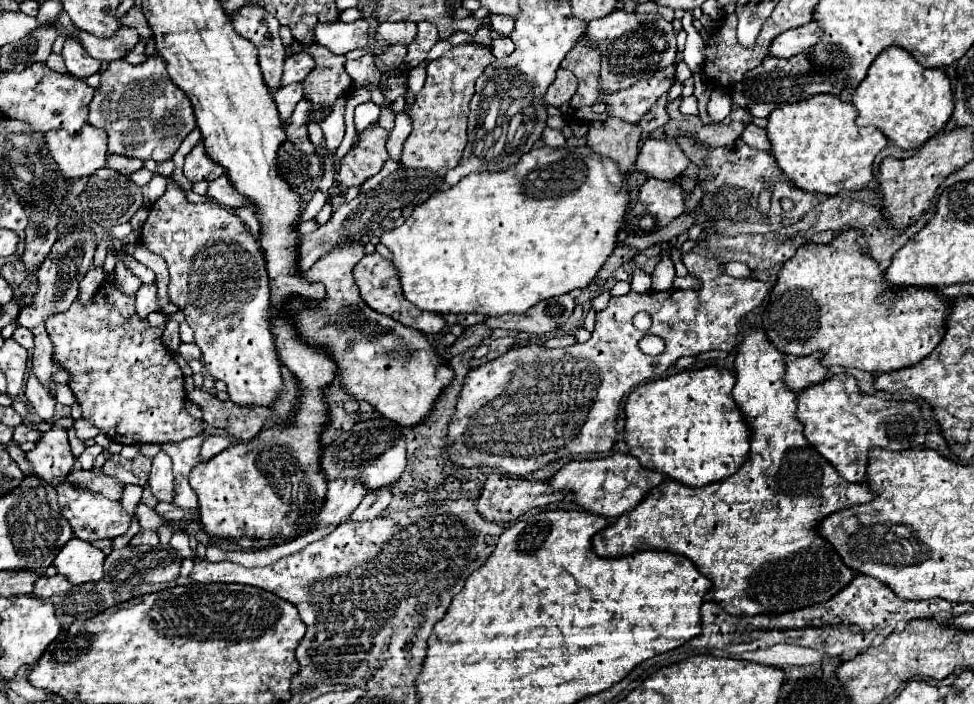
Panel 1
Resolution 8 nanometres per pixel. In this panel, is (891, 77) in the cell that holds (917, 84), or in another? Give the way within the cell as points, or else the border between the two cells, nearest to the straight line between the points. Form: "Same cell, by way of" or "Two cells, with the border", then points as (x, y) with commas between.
Same cell, by way of (904, 83)

